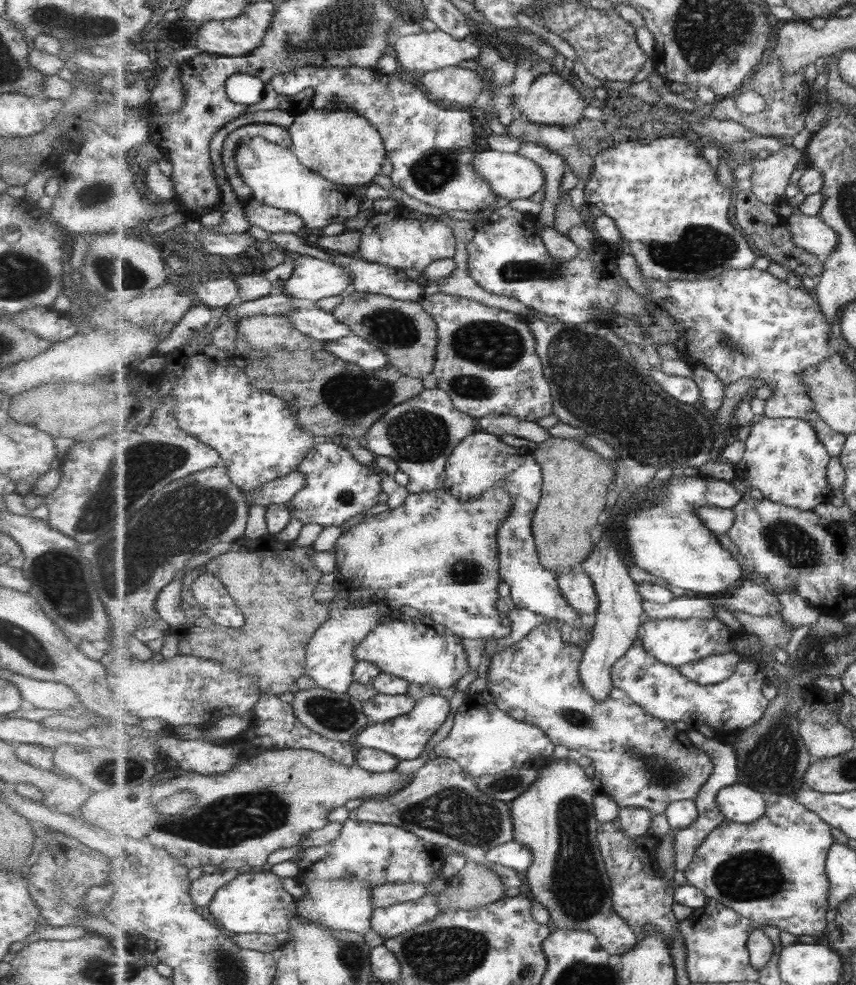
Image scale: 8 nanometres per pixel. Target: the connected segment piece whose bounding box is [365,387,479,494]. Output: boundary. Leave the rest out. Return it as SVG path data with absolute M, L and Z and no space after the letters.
M439 388L425 390L416 398L394 407L367 431L367 449L377 457L393 459L410 476L406 490L412 493L444 488L449 456L465 437L479 430L479 420L457 409L452 398Z

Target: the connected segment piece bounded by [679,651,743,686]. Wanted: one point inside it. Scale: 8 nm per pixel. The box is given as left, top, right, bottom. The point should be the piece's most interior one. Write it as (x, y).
(716, 669)

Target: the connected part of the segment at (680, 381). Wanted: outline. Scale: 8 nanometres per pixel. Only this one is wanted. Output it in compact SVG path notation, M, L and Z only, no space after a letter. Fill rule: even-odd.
M658 367L651 368L649 372L665 392L671 394L671 396L677 398L680 402L697 406L700 405L702 400L701 388L695 380L689 377L665 374Z

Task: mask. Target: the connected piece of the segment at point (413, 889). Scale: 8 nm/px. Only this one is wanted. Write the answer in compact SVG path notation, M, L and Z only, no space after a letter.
M387 883L373 888L374 911L376 908L389 908L395 904L417 902L424 898L429 883Z

